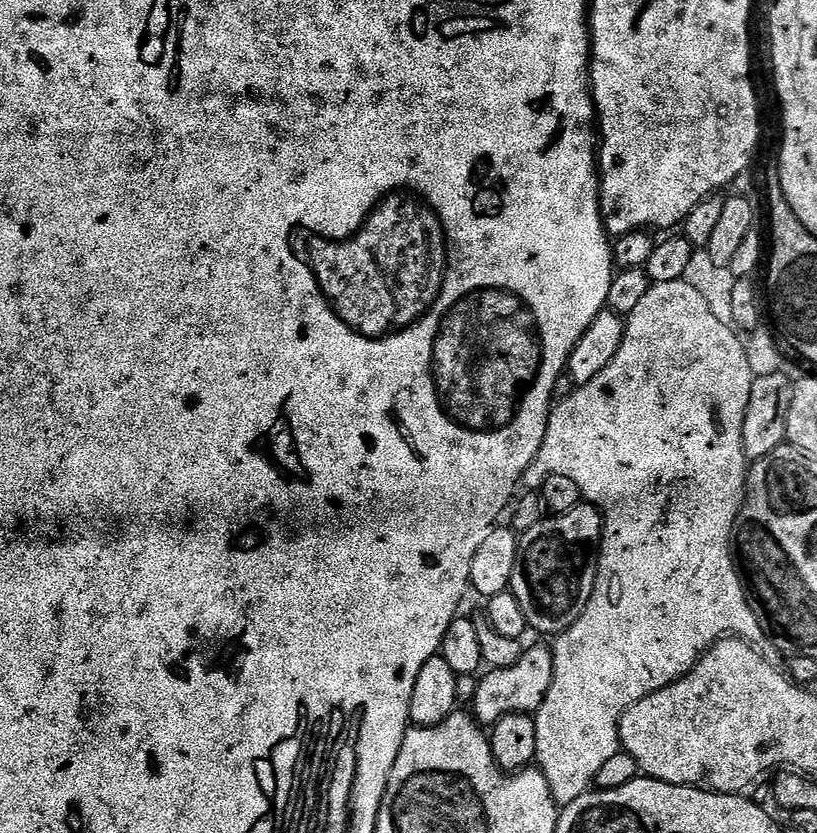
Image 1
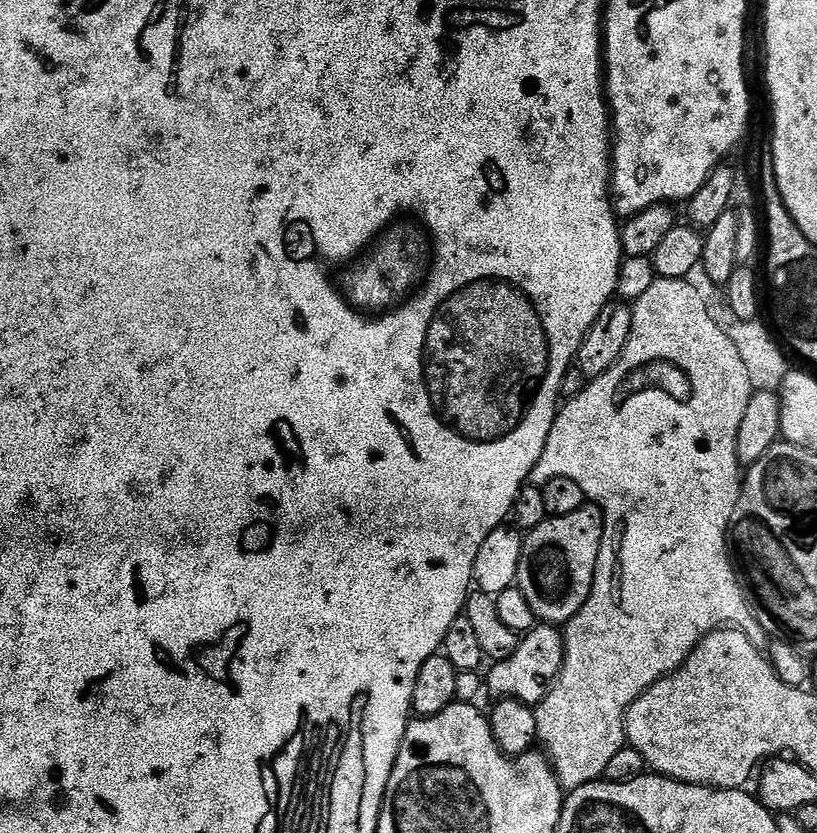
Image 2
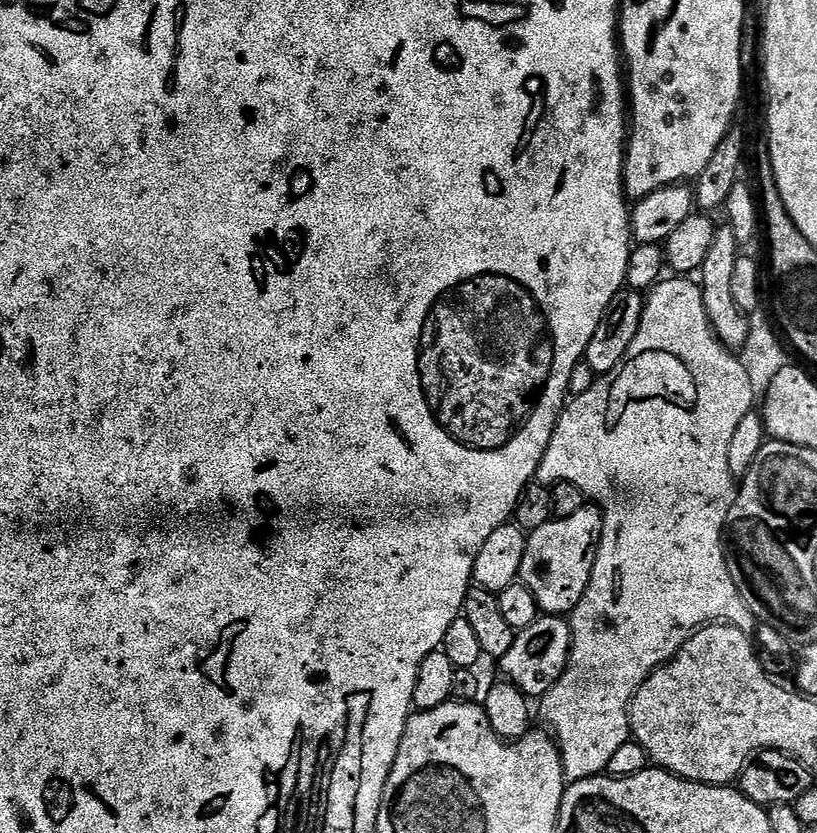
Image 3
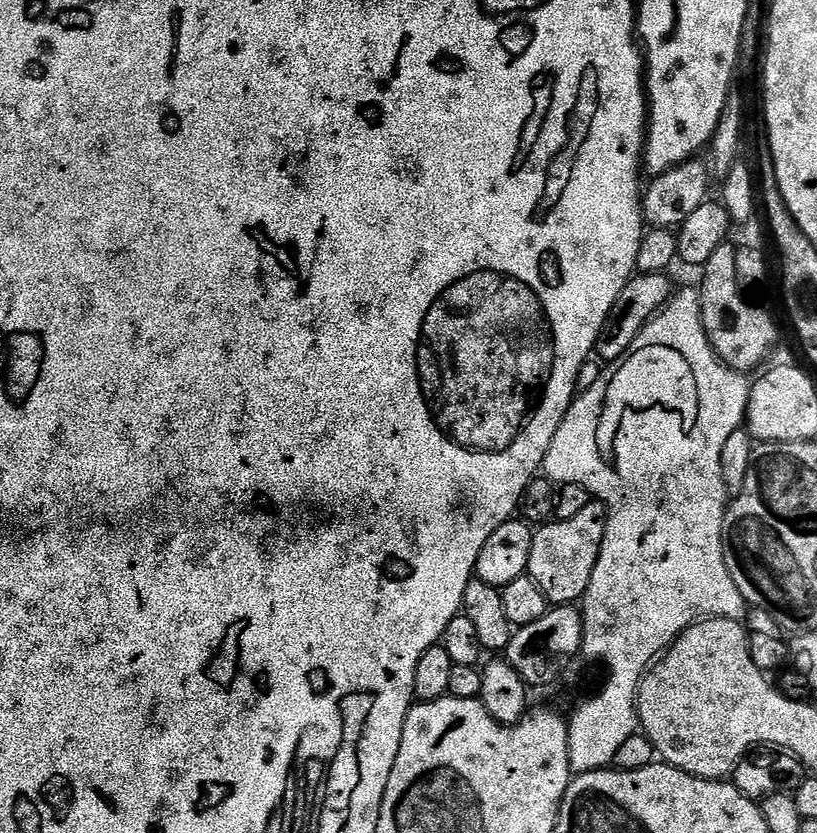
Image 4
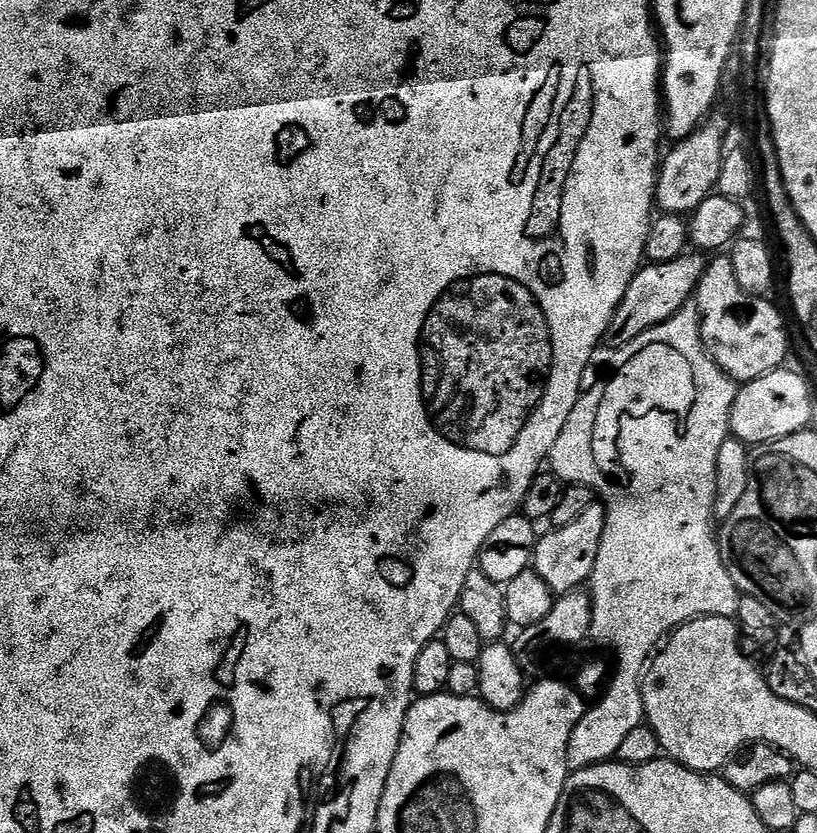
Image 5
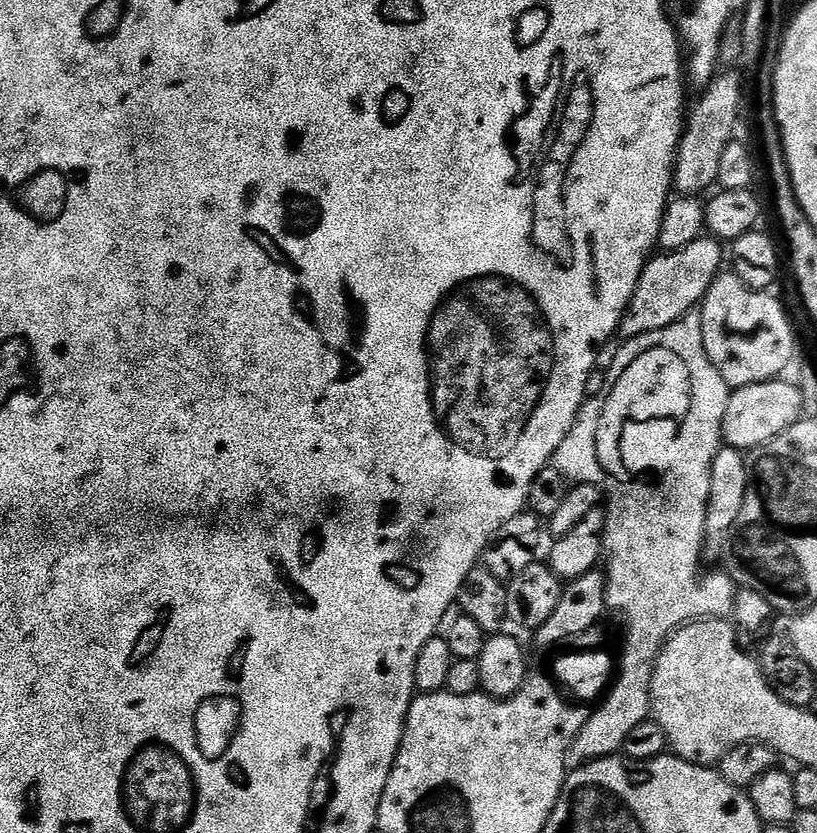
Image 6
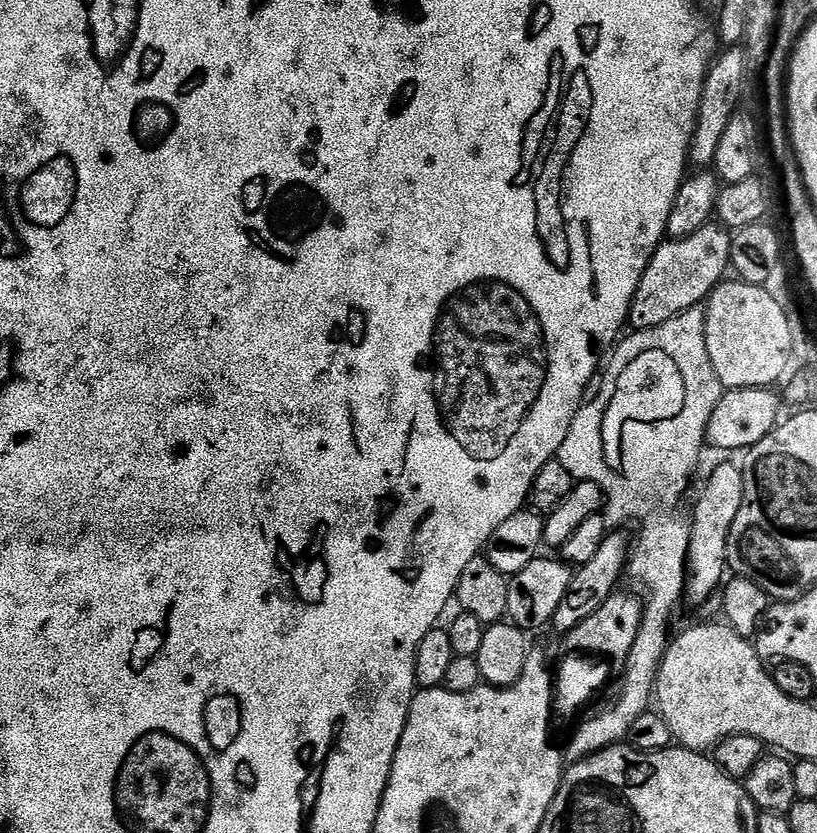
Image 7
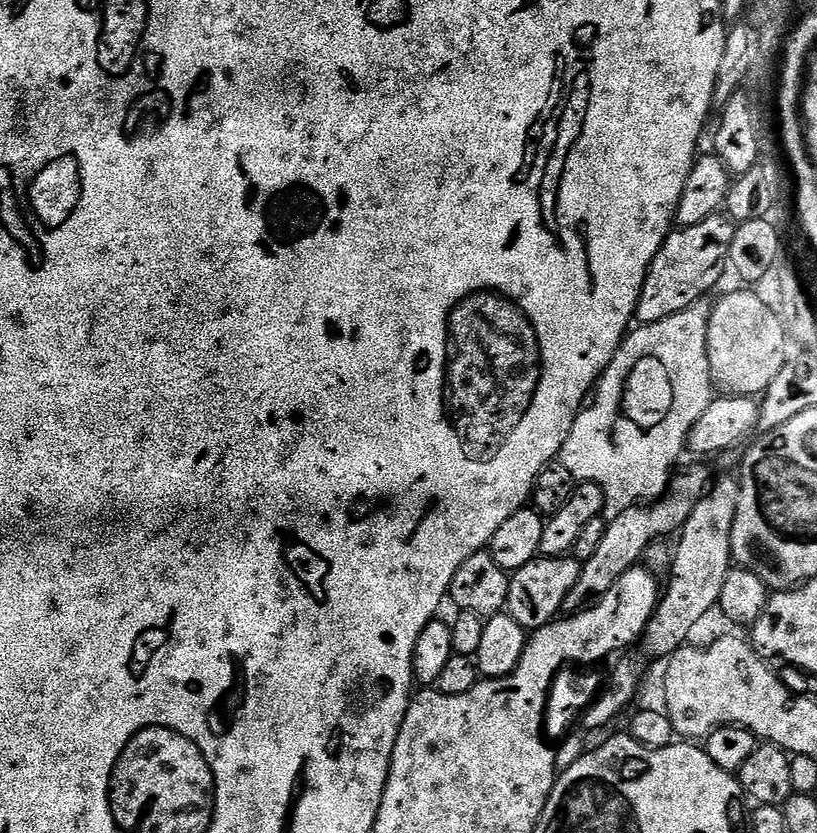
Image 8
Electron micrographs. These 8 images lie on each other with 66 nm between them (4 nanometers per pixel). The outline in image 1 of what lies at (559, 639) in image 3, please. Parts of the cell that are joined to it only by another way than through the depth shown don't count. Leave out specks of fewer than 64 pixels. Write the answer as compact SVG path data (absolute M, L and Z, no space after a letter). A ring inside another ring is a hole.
M536 644L525 647L522 658L512 668L493 668L479 677L477 694L470 703L475 719L481 725L498 723L506 714L536 713L542 706L554 678L554 658L551 647Z

